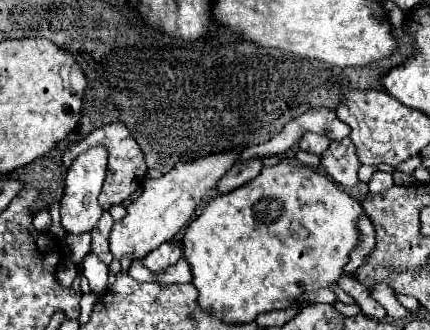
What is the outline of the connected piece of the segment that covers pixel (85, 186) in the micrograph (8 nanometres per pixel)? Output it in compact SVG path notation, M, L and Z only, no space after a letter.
M103 146L89 148L81 156L77 156L75 162L71 164L67 178L65 178L65 186L63 186L63 198L61 198L61 224L65 232L81 236L85 232L91 232L91 228L101 218L103 210L97 204L97 196L103 186L105 170L107 170L107 150Z

